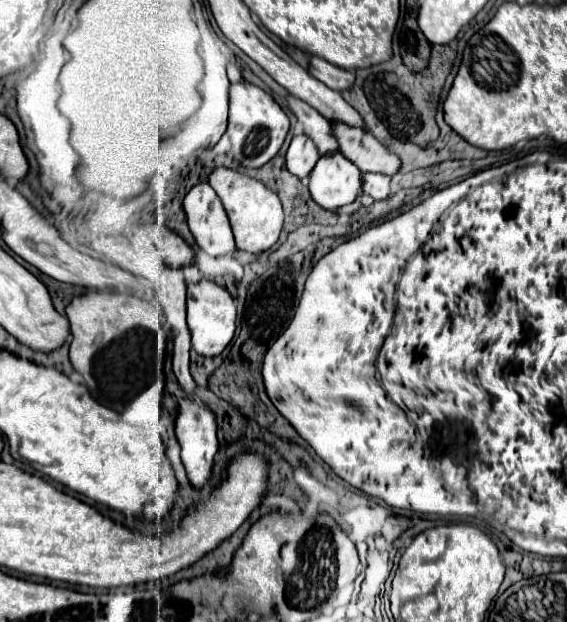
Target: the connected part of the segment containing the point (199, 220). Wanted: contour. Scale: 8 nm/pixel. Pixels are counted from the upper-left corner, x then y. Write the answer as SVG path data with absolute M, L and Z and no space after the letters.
M208 183L196 185L184 197L184 211L188 215L188 227L196 239L196 245L204 253L222 257L236 251L226 211Z

